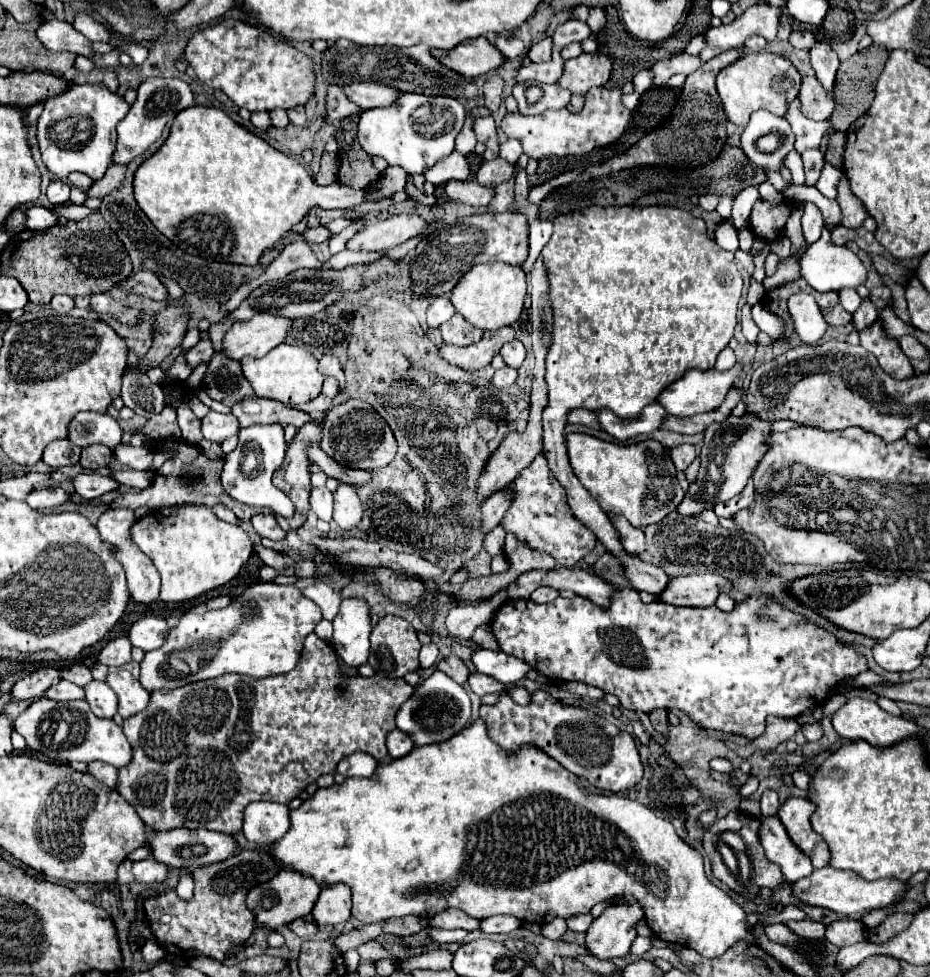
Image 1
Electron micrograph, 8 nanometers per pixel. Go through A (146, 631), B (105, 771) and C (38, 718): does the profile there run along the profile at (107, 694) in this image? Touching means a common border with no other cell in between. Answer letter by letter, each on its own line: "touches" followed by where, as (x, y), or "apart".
A: apart
B: apart
C: touches (93, 713)

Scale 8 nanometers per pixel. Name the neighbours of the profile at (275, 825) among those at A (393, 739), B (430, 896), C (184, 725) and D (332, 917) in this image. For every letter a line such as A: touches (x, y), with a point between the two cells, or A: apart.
A: apart
B: touches (284, 833)
C: touches (256, 801)
D: apart

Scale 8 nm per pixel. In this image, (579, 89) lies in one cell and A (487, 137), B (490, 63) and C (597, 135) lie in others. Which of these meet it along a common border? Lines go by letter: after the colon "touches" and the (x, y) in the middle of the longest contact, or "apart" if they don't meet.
A: apart
B: apart
C: touches (584, 100)

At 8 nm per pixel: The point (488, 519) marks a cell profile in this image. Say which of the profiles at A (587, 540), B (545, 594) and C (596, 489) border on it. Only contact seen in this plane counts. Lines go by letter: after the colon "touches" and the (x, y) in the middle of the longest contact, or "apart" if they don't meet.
A: touches (507, 506)
B: apart
C: apart

